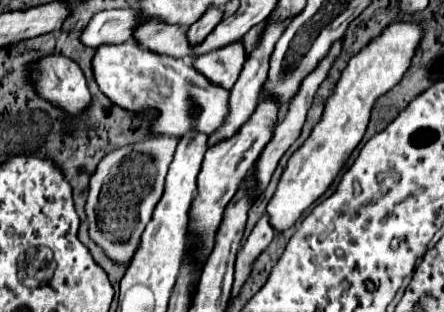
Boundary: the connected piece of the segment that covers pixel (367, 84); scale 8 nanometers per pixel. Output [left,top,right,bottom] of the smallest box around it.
[268,22,422,232]

